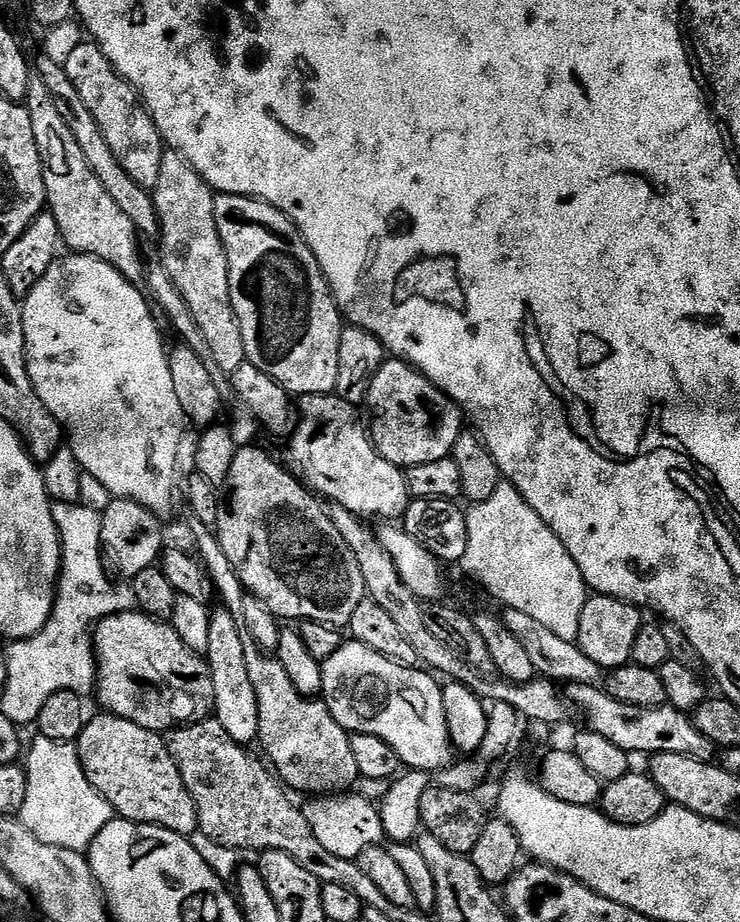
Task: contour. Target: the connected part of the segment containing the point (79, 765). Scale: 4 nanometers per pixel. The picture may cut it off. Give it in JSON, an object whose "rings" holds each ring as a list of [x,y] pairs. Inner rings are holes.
{"rings":[[[43,734],[37,737],[26,754],[27,796],[19,817],[47,845],[87,851],[101,830],[115,819],[115,808],[89,780],[75,741],[50,739]]]}

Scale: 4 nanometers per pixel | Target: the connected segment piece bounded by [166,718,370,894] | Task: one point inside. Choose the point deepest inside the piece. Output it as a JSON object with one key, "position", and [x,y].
{"position":[240,803]}

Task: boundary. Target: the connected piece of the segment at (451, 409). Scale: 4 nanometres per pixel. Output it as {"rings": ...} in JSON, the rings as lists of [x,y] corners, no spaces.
{"rings":[[[385,359],[384,365],[372,379],[366,408],[372,411],[372,416],[376,419],[377,426],[380,427],[378,447],[384,453],[384,457],[394,464],[415,466],[438,462],[439,459],[451,457],[456,451],[457,442],[462,439],[463,432],[460,431],[464,428],[465,417],[462,415],[460,405],[454,403],[437,384],[433,384],[419,368],[412,367],[406,360]]]}

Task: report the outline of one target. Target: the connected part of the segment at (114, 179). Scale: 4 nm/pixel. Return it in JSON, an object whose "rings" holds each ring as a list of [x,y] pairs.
{"rings":[[[76,102],[76,105],[70,108],[70,119],[74,134],[82,146],[82,152],[86,154],[86,160],[90,162],[90,166],[98,174],[98,178],[106,186],[110,196],[118,202],[118,206],[122,206],[122,210],[126,210],[126,214],[130,214],[141,237],[147,238],[149,236],[152,242],[159,241],[161,237],[160,214],[156,208],[153,193],[145,185],[138,183],[124,167],[123,162],[116,157],[114,150],[110,150],[91,107],[83,102]]]}

